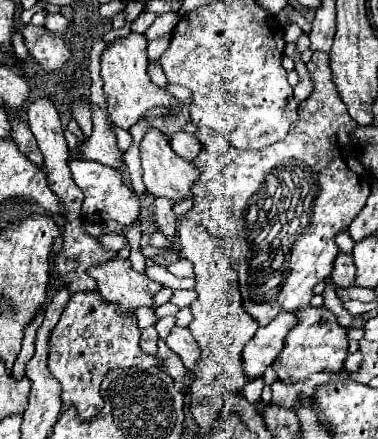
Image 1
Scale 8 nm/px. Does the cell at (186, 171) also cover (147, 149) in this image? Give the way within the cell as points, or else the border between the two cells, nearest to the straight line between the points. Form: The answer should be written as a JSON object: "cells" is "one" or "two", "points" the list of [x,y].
{"cells":"one","points":[[162,170]]}

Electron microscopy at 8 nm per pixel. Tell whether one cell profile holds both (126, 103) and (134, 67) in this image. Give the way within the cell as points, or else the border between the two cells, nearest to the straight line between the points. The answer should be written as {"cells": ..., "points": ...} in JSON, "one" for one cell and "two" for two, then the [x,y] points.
{"cells":"one","points":[[134,85]]}

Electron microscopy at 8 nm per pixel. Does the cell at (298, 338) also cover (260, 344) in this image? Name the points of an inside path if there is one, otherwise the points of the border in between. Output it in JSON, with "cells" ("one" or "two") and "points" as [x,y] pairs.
{"cells":"two","points":[[273,365],[278,354],[284,349],[288,332],[291,332],[292,328],[297,326],[298,317],[296,311]]}

